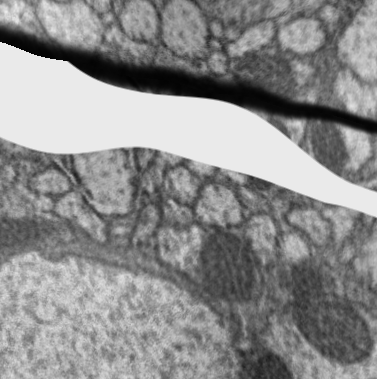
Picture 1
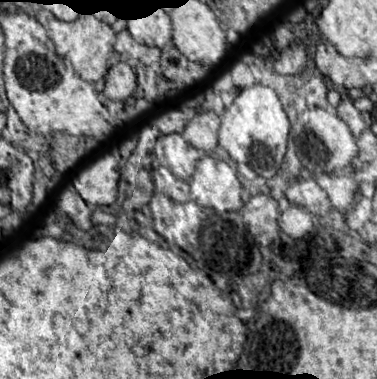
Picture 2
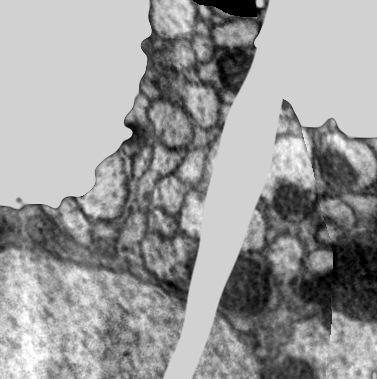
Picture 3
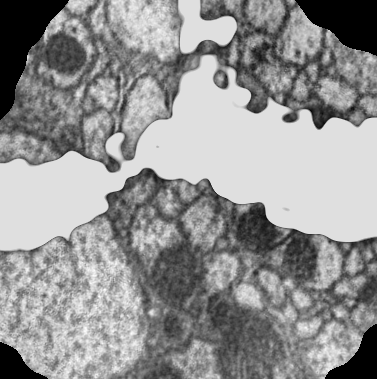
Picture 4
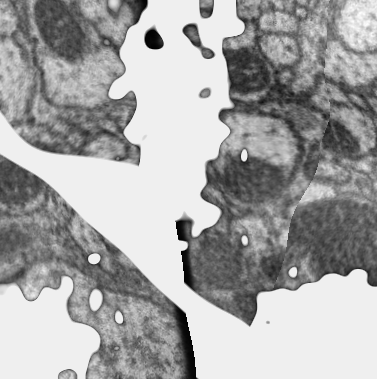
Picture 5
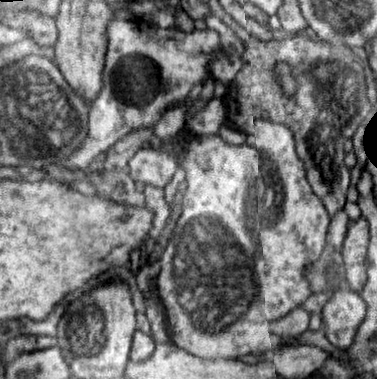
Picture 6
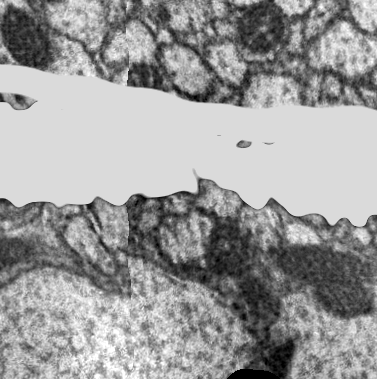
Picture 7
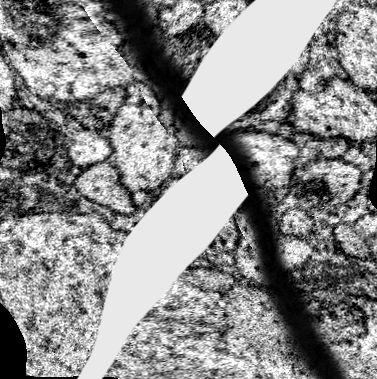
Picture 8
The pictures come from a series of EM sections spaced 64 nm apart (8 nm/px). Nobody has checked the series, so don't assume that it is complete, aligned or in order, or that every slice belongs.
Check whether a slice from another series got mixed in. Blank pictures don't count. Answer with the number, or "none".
6

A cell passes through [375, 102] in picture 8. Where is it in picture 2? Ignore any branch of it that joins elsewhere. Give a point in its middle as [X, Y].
[346, 73]

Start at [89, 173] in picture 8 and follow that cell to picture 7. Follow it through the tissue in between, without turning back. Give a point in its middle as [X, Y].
[79, 237]

